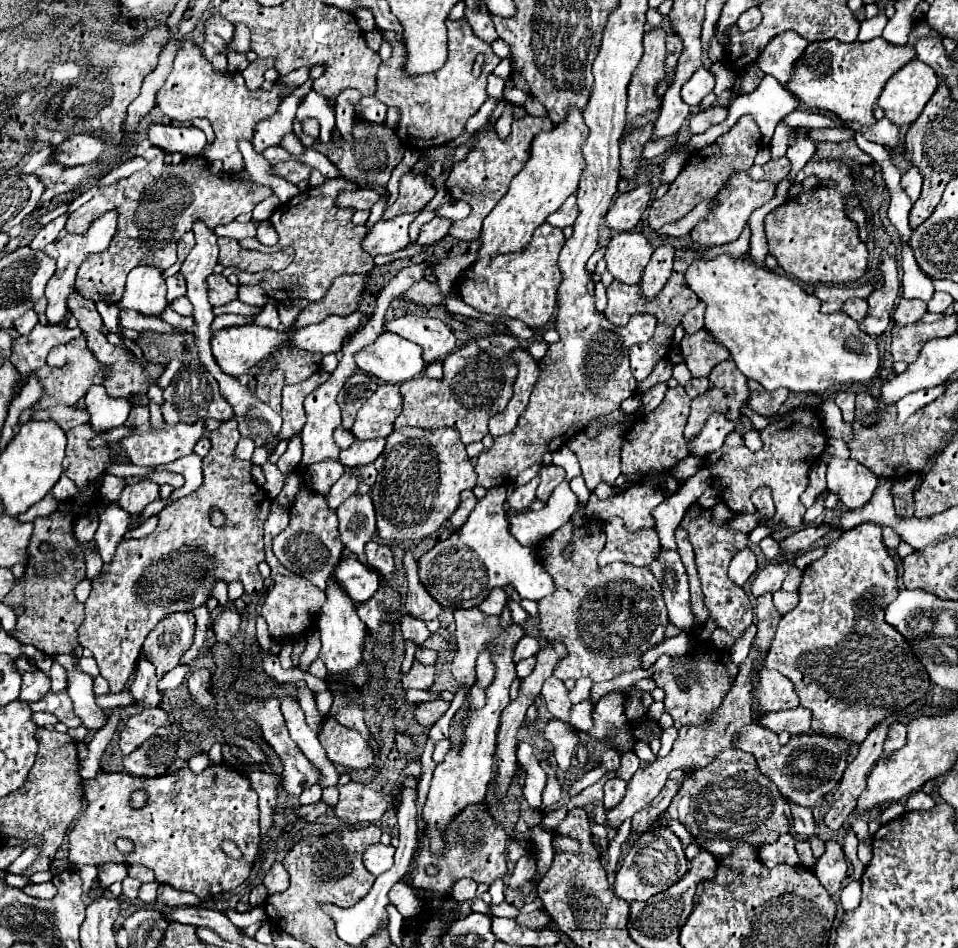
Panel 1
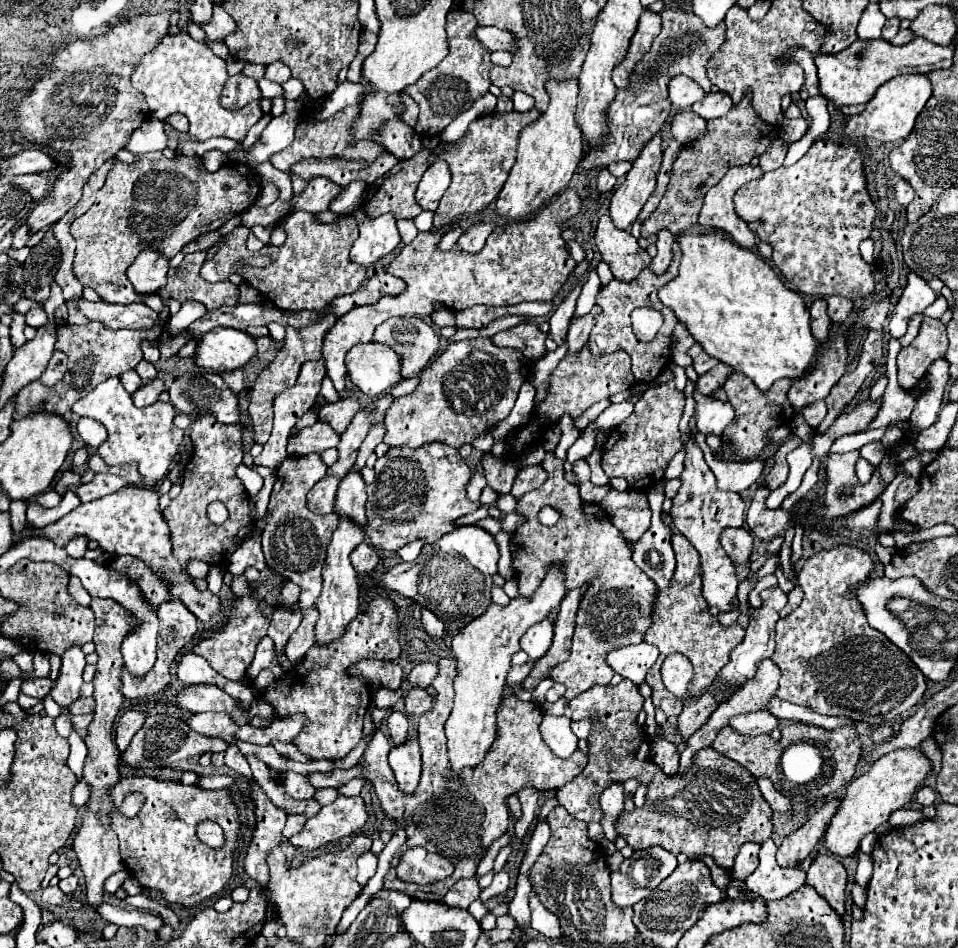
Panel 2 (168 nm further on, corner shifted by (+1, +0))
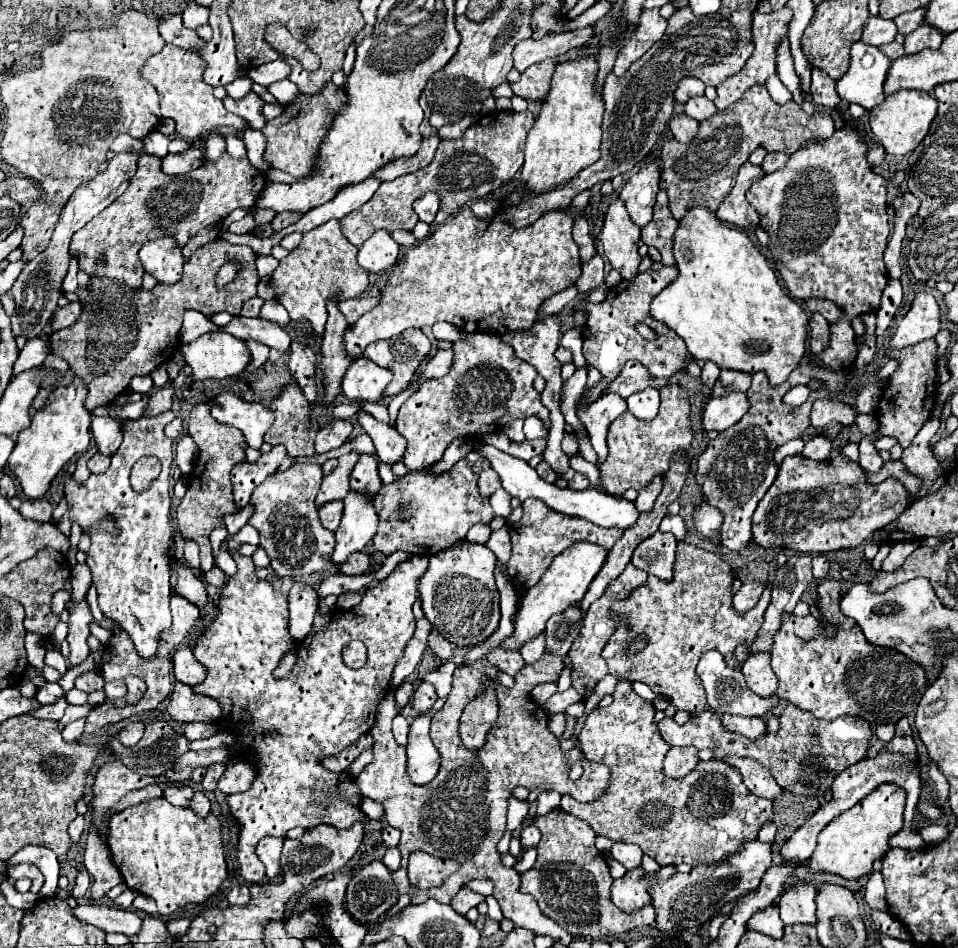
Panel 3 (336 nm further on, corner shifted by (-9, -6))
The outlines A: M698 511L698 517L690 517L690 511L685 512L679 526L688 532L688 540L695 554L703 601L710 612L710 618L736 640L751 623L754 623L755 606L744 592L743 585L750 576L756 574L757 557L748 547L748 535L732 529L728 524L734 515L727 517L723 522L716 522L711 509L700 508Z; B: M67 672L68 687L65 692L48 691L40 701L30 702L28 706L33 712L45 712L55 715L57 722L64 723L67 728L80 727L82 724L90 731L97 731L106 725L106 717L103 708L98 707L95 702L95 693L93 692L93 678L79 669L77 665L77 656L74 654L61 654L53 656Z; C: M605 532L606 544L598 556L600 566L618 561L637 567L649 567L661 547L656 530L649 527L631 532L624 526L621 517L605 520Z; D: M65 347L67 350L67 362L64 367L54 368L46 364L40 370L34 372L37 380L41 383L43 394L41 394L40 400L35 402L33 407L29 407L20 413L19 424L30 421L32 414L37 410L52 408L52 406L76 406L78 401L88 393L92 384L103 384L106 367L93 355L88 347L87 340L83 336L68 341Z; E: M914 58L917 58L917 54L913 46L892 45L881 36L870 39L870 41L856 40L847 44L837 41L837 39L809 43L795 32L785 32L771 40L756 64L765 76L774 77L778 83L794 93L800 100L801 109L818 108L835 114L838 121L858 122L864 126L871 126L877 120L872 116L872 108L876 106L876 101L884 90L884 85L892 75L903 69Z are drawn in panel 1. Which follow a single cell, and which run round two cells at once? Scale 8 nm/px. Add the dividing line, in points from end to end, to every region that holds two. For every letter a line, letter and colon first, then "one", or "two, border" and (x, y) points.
A: two, border (747, 546), (739, 548), (732, 555), (727, 569), (728, 577), (742, 587)
B: two, border (65, 691), (72, 703), (72, 711), (83, 723)
C: one
D: one
E: two, border (809, 43), (795, 63), (793, 75), (788, 81), (787, 86)

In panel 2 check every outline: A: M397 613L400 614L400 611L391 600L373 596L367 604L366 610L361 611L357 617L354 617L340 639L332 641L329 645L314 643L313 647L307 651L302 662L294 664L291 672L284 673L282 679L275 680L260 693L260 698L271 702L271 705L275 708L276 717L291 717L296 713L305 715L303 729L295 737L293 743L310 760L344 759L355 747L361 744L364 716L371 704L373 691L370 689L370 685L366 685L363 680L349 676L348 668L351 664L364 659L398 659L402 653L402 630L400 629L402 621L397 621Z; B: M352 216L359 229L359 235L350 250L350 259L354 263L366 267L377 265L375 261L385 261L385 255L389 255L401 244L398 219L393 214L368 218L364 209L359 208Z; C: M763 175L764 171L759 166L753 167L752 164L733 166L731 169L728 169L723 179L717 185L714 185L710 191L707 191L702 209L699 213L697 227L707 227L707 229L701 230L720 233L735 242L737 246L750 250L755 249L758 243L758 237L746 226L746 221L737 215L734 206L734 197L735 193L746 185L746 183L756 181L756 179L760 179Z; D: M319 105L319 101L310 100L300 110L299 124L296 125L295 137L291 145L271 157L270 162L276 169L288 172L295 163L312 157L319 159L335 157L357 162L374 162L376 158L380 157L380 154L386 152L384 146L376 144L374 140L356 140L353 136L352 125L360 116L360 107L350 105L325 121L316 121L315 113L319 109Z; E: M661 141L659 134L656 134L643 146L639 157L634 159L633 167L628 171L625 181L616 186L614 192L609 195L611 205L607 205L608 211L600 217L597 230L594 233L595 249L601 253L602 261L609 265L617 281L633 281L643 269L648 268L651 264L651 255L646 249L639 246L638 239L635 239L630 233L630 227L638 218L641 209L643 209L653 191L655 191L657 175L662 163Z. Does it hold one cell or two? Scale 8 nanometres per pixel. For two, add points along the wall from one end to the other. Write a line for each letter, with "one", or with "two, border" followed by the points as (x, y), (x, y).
A: one
B: one
C: one
D: one
E: two, border (608, 211), (609, 217), (617, 227), (629, 230)

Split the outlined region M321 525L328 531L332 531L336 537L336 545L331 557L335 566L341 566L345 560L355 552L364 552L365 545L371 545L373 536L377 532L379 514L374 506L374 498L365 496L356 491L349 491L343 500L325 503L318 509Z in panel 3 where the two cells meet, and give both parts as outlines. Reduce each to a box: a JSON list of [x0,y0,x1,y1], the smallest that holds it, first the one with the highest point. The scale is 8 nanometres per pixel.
[[331,490,379,567],[318,500,343,533]]

